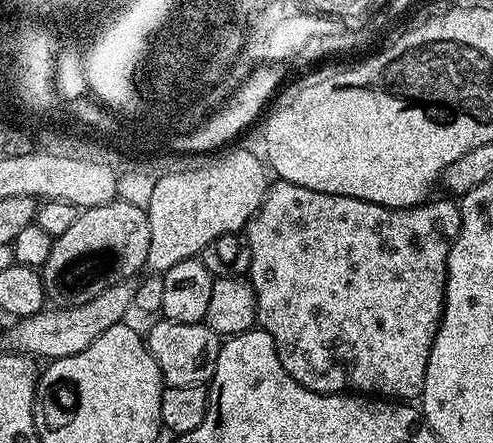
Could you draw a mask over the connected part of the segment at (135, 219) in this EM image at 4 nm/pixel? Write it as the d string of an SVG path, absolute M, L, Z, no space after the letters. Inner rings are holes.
M115 198L107 204L79 211L72 226L64 234L56 237L48 258L42 263L40 271L46 292L54 292L54 272L58 272L58 268L62 268L62 264L66 264L66 260L74 260L74 256L78 256L78 252L90 252L90 248L114 248L114 252L118 252L118 268L113 268L112 276L106 276L106 280L98 280L98 284L90 284L90 288L82 288L82 292L74 292L74 300L78 300L82 304L82 296L90 299L90 292L100 294L100 290L104 290L116 282L129 281L146 268L149 241L150 227L145 208Z

